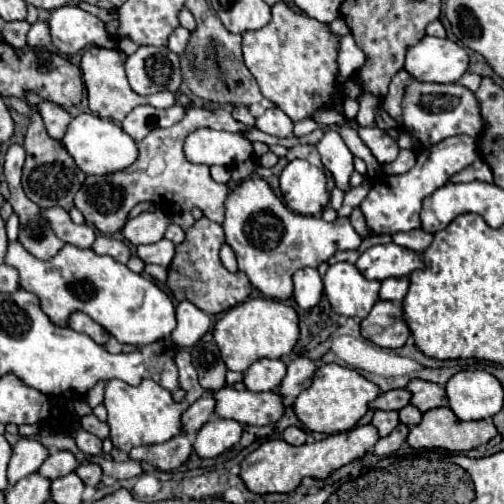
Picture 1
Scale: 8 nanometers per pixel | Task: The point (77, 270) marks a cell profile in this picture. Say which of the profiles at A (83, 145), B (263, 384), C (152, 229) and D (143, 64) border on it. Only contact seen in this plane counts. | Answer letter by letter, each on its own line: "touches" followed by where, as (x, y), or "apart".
A: apart
B: apart
C: apart
D: apart

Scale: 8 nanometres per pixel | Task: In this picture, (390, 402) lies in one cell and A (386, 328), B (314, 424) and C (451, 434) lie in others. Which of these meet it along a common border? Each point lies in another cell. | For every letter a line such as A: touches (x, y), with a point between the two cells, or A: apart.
A: apart
B: touches (372, 401)
C: apart

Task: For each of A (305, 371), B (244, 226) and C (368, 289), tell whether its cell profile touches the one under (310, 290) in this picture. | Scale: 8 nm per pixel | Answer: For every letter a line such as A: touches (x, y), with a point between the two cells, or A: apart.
A: apart
B: touches (294, 274)
C: touches (323, 286)

